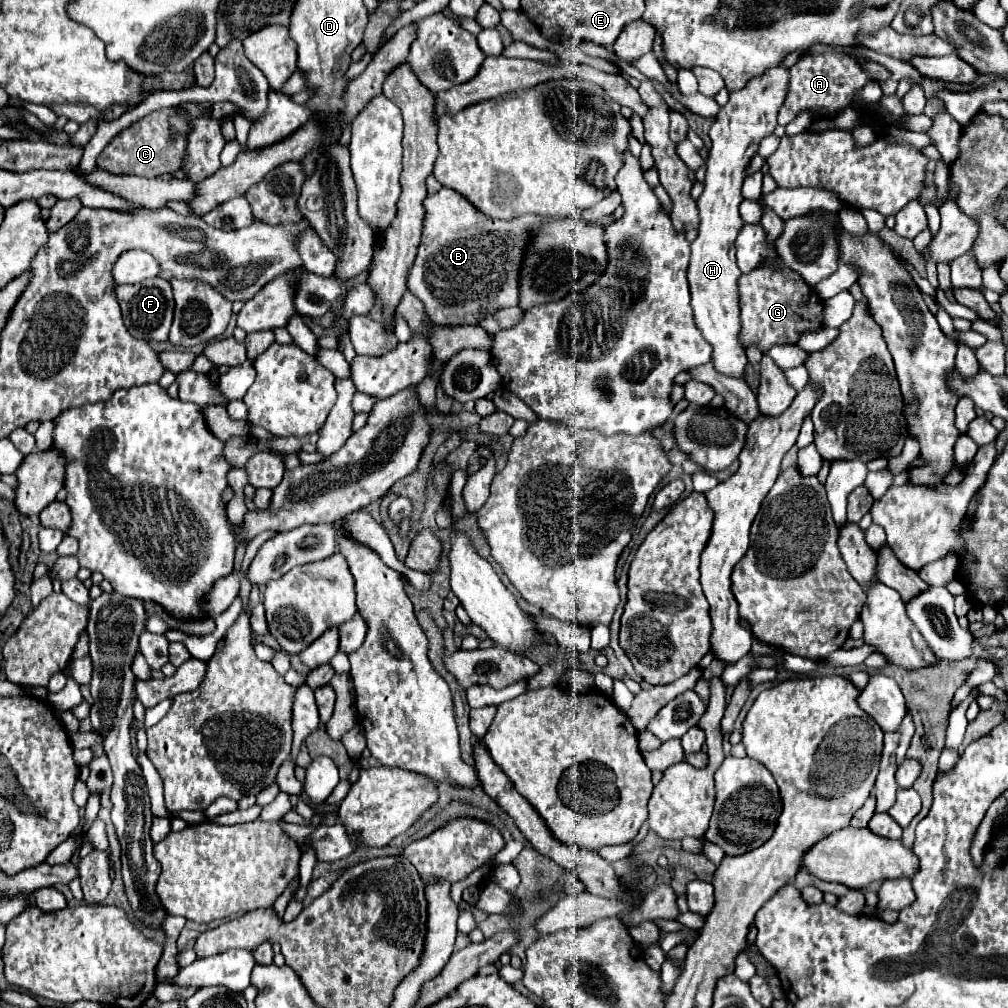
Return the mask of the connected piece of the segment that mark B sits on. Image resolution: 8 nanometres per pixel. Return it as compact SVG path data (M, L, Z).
M442 187L436 195L426 197L426 219L422 241L418 247L416 263L408 275L408 289L424 303L424 313L430 325L436 327L458 327L458 325L480 325L486 315L496 313L500 307L518 305L518 277L524 261L526 247L534 241L534 229L552 221L550 217L522 215L510 221L490 219L484 213L478 213L466 197L458 191Z

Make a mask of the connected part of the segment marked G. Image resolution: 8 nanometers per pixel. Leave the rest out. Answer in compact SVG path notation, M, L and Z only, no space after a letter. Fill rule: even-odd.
M764 263L752 273L742 275L738 279L738 289L742 319L740 339L744 347L756 343L766 353L774 343L796 343L800 333L816 331L822 327L822 299L818 297L814 287L806 285L806 281L786 265L782 271L776 271L772 269L772 265Z

